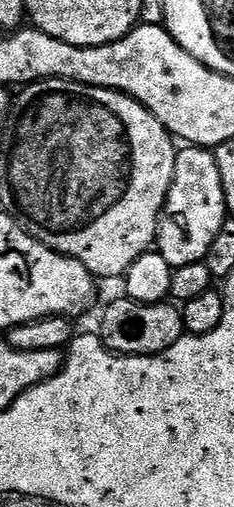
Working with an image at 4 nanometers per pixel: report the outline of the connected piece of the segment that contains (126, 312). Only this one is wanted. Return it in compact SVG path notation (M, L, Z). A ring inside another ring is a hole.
M127 296L114 299L100 318L100 341L114 354L150 356L166 352L166 348L178 344L178 340L186 334L181 307L176 304L168 305L167 301L154 304L136 302Z

